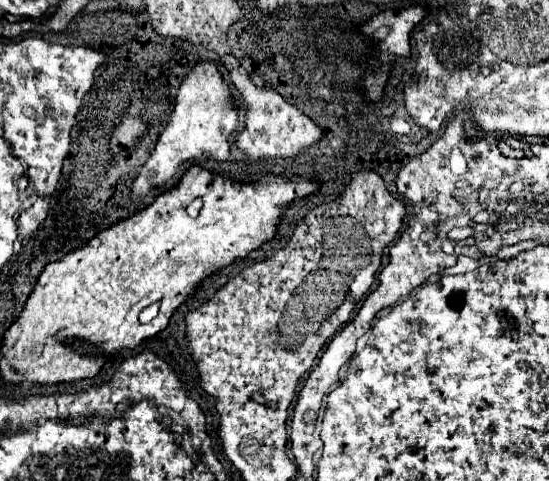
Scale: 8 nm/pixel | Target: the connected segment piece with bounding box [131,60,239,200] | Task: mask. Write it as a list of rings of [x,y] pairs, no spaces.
[[[199,60],[179,86],[169,124],[161,132],[153,154],[141,168],[137,180],[133,182],[131,200],[139,200],[141,196],[149,194],[157,184],[169,182],[169,188],[175,186],[183,170],[189,168],[189,164],[211,168],[213,164],[227,160],[229,136],[237,130],[237,122],[237,106],[233,104],[229,84],[221,78],[221,72],[211,60]]]

